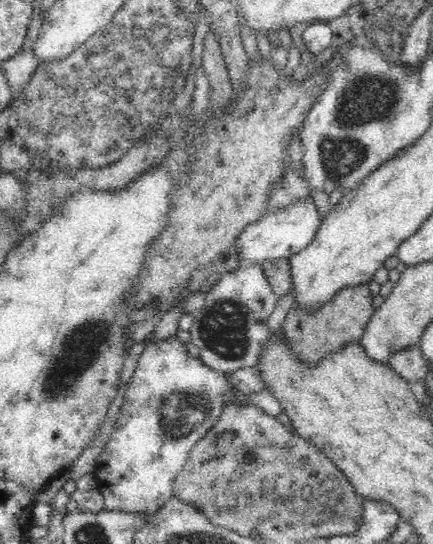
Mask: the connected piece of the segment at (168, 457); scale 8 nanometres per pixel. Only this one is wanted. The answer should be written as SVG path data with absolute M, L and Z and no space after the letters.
M173 335L145 347L128 382L111 438L97 456L96 469L92 474L95 487L103 493L105 510L132 512L149 517L155 514L172 497L176 476L185 466L194 444L218 422L222 408L231 401L253 403L273 418L283 412L281 403L268 388L264 387L261 392L249 397L227 383L225 378L228 375L229 373L209 368L200 358L190 355L183 335Z

